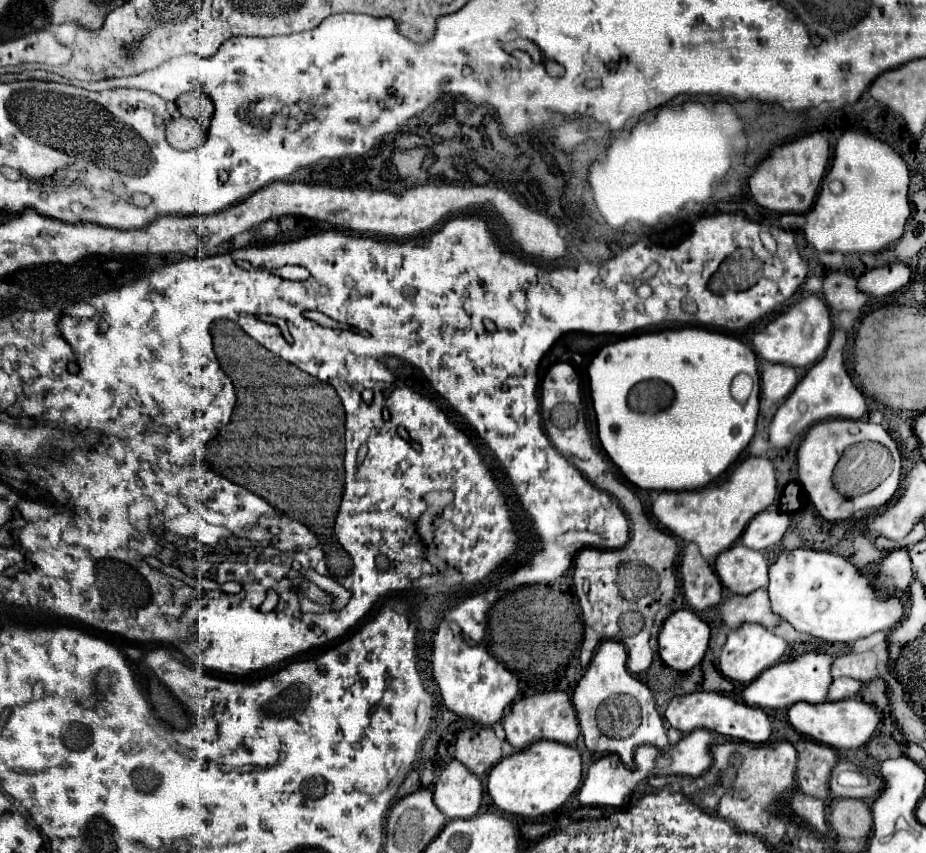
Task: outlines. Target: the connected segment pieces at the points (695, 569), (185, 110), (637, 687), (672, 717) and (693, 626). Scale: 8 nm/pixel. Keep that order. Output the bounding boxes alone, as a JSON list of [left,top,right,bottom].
[[680,544,722,612],[176,90,214,130],[572,640,668,768],[666,692,770,744],[658,608,710,672]]

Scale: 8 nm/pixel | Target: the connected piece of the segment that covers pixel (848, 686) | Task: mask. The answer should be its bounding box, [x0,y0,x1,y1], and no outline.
[828,678,862,702]

